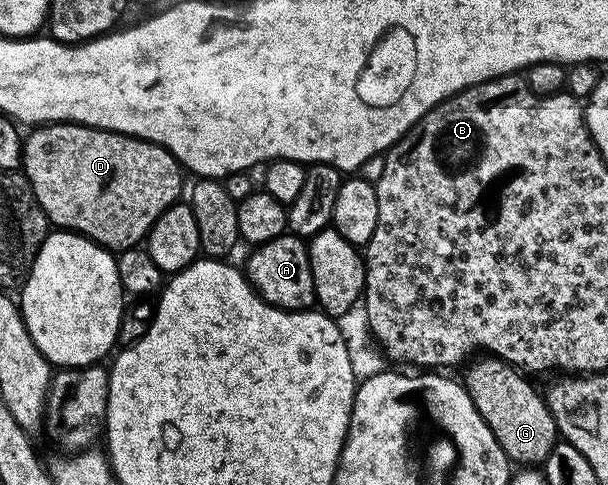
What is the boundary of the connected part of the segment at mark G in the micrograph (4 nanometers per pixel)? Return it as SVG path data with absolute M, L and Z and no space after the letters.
M490 355L475 360L464 368L465 377L461 379L474 407L514 464L521 463L525 467L541 465L559 439L556 422L547 407L546 398L540 391L538 393L520 370L507 361Z

